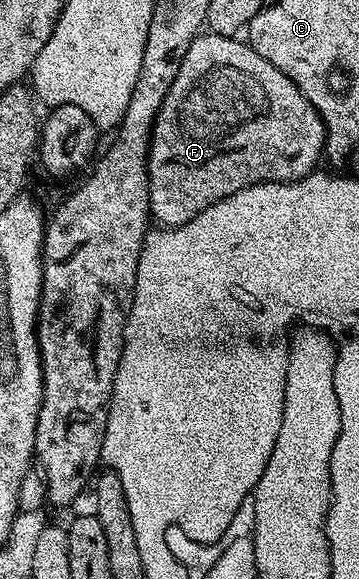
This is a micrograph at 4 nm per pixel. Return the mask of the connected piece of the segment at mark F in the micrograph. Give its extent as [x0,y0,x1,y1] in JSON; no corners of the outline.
[146,31,326,228]

